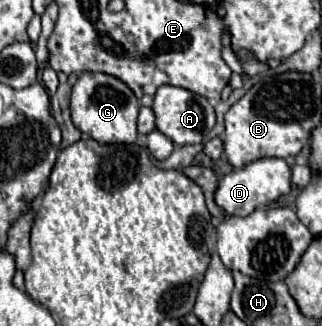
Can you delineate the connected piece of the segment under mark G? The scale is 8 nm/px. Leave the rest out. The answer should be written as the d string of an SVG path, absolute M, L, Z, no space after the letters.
M85 72L79 76L71 94L71 118L73 124L101 144L133 144L137 142L137 114L139 100L133 90L119 78L101 72Z

